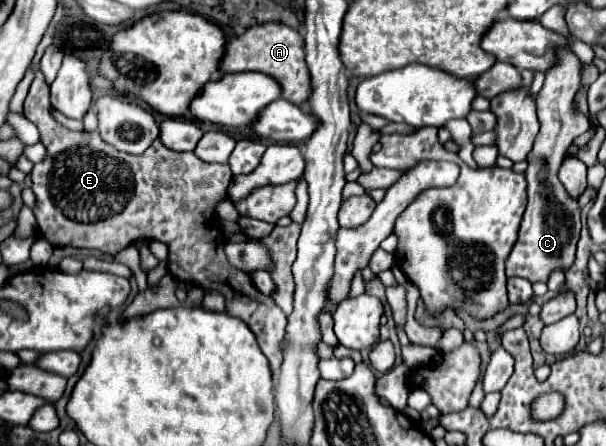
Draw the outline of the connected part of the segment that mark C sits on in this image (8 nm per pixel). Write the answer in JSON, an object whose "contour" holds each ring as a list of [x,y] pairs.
{"contour":[[[560,51],[560,67],[546,75],[544,87],[536,97],[538,105],[538,119],[540,119],[540,133],[536,135],[534,147],[528,153],[528,205],[522,217],[518,241],[506,259],[506,275],[508,277],[524,277],[530,283],[546,283],[550,273],[556,269],[568,271],[574,263],[576,243],[580,237],[580,207],[578,201],[566,195],[560,179],[558,169],[566,157],[568,147],[572,141],[590,129],[590,121],[584,113],[576,111],[572,99],[578,91],[582,79],[582,63],[574,53]]]}

